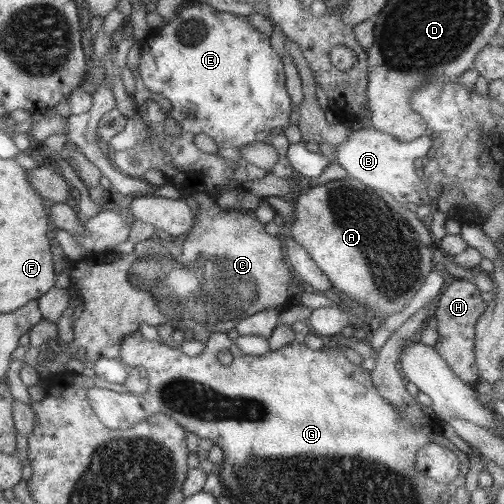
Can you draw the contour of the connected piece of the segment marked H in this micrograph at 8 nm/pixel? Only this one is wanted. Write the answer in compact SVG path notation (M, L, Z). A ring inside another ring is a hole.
M451 279L445 291L437 297L437 310L433 316L437 321L437 340L433 349L443 357L449 369L473 389L478 389L480 381L474 357L474 327L479 316L486 310L486 302L481 299L479 292L467 280Z

